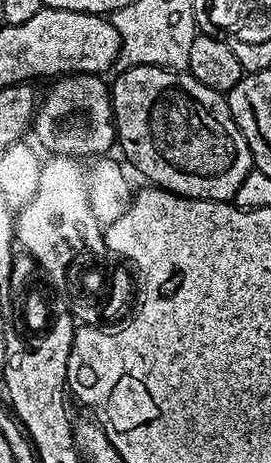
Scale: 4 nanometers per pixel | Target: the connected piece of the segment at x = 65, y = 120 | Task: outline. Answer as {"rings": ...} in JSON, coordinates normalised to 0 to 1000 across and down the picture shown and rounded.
{"rings":[[[236,160],[192,181],[162,207],[155,201],[129,235],[122,287],[140,317],[196,337],[280,341],[365,341],[406,330],[395,326],[432,296],[399,175],[365,160]]]}

